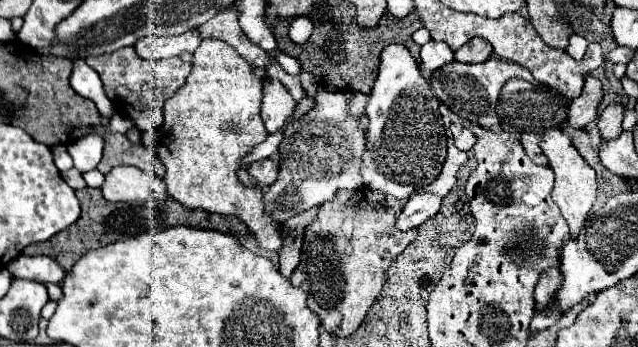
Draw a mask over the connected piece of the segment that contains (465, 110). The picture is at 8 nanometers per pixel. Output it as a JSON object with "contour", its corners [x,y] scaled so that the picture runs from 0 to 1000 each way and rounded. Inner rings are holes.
{"contour":[[[766,164],[766,176],[760,176],[754,187],[716,182],[716,176],[694,187],[691,199],[685,199],[679,210],[679,222],[676,222],[676,256],[688,280],[688,291],[694,303],[701,303],[710,326],[716,326],[723,343],[732,343],[732,349],[748,354],[754,366],[773,366],[773,360],[782,354],[779,349],[779,326],[776,326],[776,303],[782,291],[785,251],[801,222],[813,222],[813,228],[823,228],[829,239],[842,239],[835,228],[835,216],[823,193],[817,193],[810,182],[788,176],[788,170]]]}

